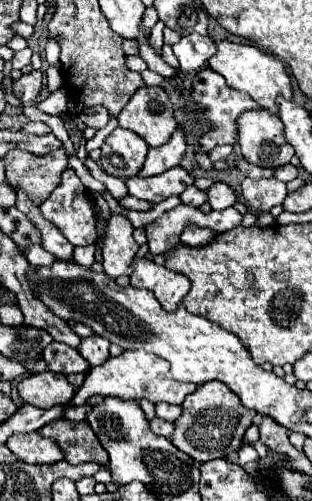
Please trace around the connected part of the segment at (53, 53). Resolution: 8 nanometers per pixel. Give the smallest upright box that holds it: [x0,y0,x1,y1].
[45,40,59,66]

